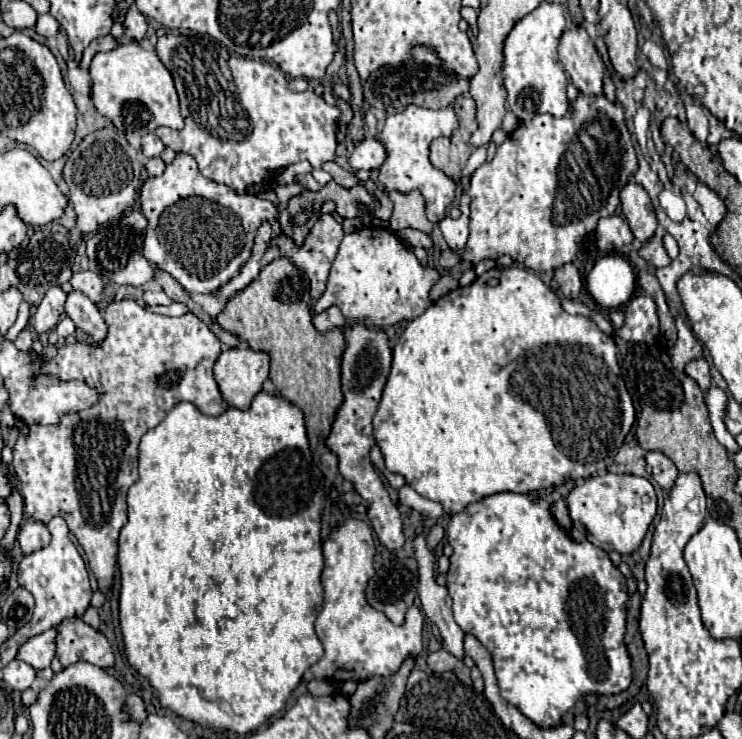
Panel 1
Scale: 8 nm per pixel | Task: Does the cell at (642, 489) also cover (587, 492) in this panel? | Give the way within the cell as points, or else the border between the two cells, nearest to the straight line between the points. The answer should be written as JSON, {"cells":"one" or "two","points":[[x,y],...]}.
{"cells":"one","points":[[620,480],[615,488]]}

